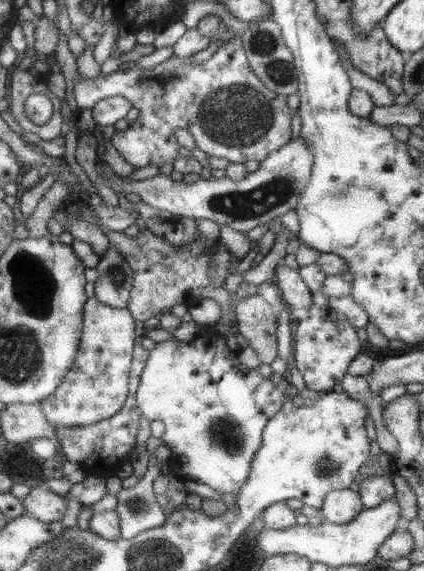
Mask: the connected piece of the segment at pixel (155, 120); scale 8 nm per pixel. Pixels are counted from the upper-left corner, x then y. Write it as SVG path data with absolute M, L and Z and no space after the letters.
M238 35L222 42L208 60L199 64L192 63L190 57L170 55L149 70L136 64L106 77L81 79L78 74L73 93L78 110L91 109L98 99L109 96L123 96L138 109L134 125L109 140L134 170L173 163L179 147L174 137L177 128L187 130L207 157L215 156L230 163L249 160L260 163L269 152L278 150L291 139L292 111L286 105L286 95L268 90L252 72L242 37Z

